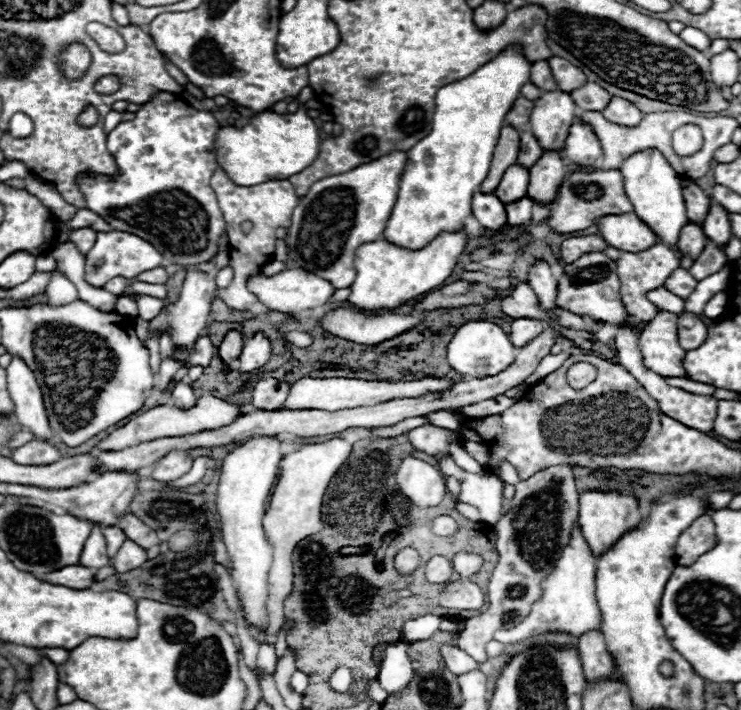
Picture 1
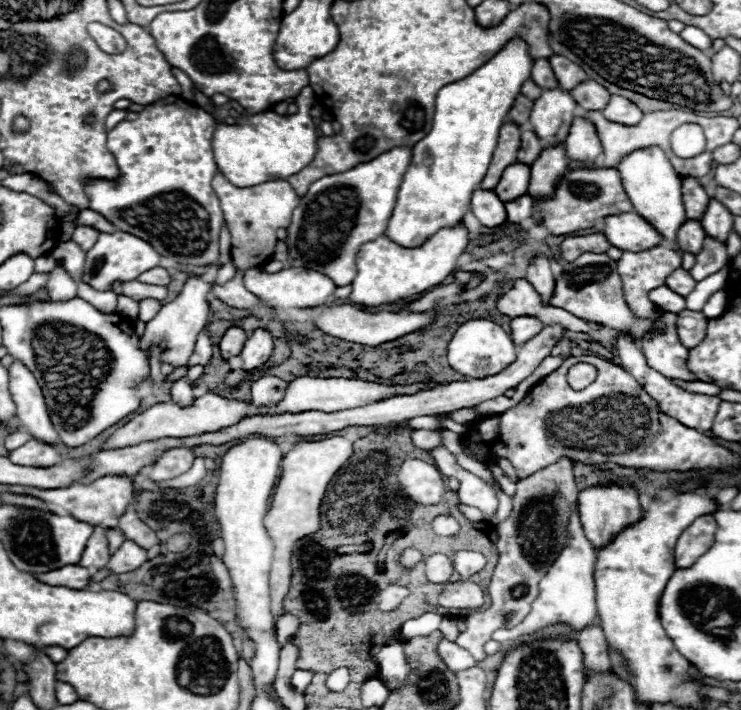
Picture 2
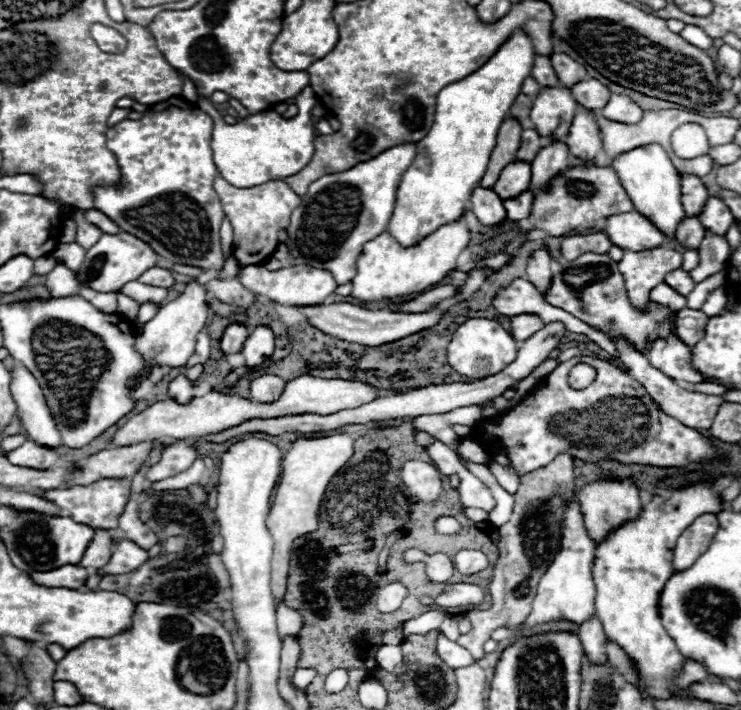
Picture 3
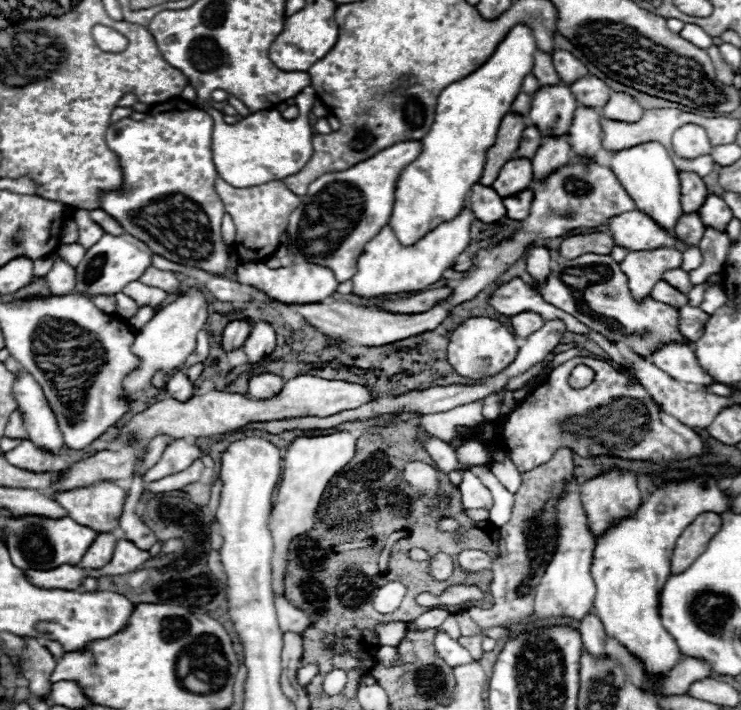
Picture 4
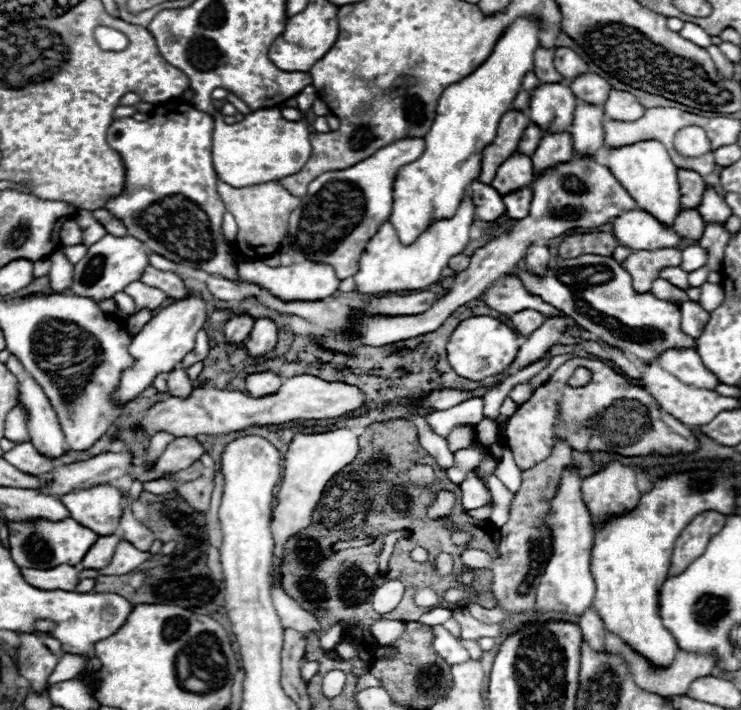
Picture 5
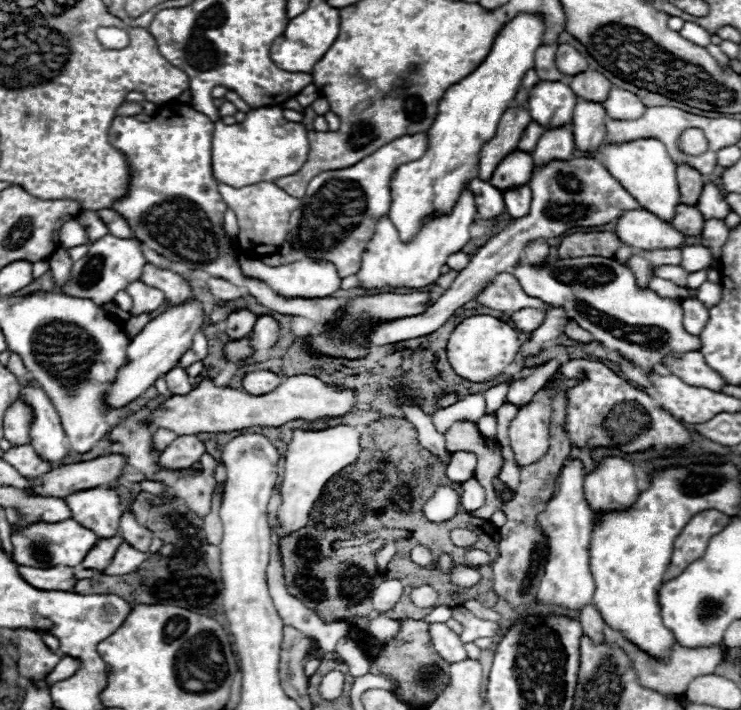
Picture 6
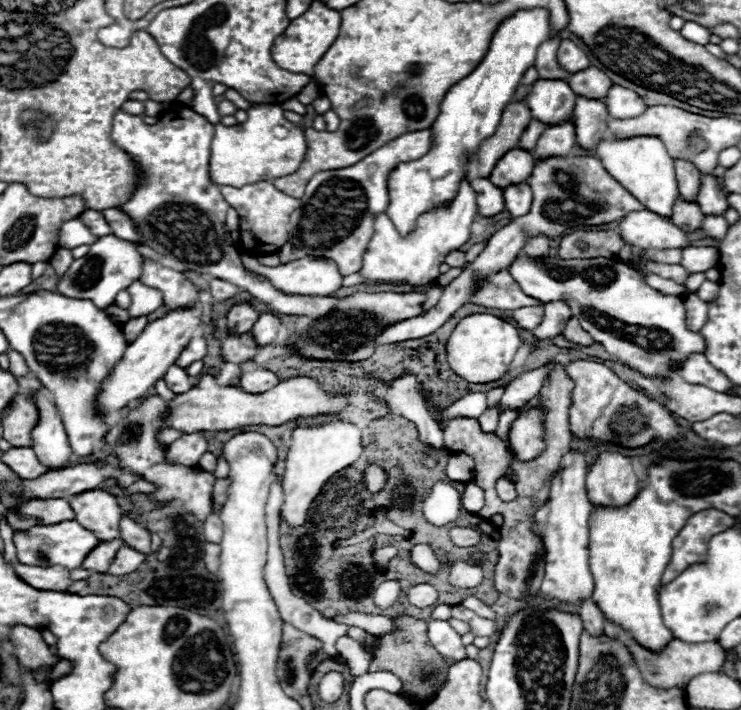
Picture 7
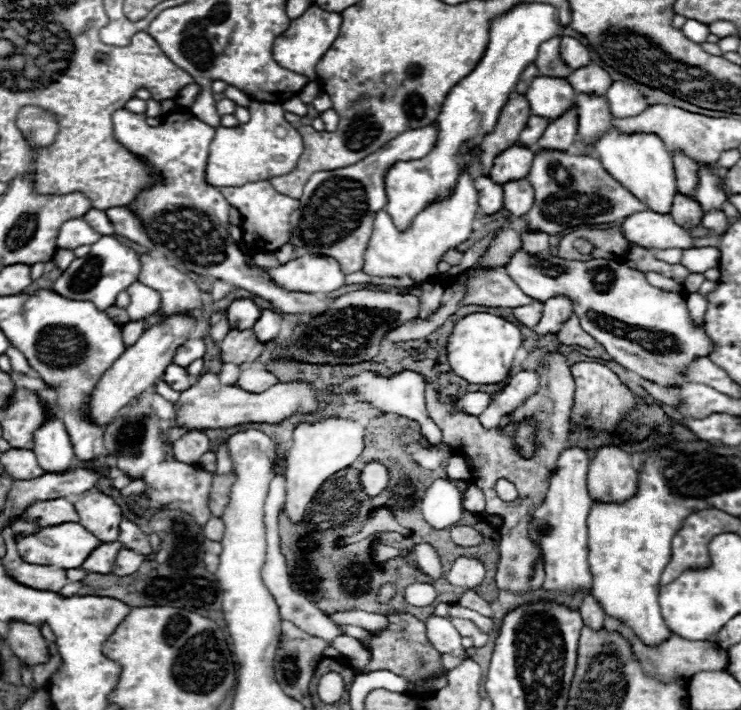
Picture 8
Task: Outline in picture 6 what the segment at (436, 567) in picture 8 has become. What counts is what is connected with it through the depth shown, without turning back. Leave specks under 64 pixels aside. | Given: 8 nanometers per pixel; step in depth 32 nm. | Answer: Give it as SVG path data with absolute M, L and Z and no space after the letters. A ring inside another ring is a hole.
M416 546L416 548L412 548L410 556L412 556L412 560L414 560L416 564L420 564L420 566L430 566L430 568L436 568L436 562L432 560L430 550L428 550L428 548L424 548L424 546Z

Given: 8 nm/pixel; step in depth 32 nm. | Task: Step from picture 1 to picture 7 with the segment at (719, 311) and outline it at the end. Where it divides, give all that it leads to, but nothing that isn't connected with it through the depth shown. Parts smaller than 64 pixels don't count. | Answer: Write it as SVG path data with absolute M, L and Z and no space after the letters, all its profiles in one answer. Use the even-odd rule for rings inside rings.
M706 280L700 288L698 288L698 292L696 292L698 296L702 296L702 300L706 300L708 304L714 300L714 296L718 294L718 282L710 282L710 280Z

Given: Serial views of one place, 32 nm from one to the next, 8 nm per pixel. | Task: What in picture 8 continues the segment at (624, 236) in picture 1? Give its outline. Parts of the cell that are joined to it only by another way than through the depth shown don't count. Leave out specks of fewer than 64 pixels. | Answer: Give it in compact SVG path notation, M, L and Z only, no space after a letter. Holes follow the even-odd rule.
M652 210L630 214L622 226L622 234L632 246L642 248L694 248L690 230L674 224L670 214L656 214Z

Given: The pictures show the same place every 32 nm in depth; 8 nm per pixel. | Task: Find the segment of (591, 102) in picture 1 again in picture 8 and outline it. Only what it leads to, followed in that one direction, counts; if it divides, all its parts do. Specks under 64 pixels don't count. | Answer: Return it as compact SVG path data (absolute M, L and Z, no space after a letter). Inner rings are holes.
M590 62L586 68L572 72L568 76L568 82L574 88L574 92L590 92L594 96L596 94L604 96L606 90L610 88L610 84L612 84L612 78L608 76L608 72L604 68Z

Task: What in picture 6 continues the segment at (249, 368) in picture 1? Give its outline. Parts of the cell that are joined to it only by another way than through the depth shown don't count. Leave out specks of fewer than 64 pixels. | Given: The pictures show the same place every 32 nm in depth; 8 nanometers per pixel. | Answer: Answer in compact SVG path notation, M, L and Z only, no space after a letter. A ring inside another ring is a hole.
M260 316L250 332L250 346L254 352L272 348L278 340L278 322L272 316Z

